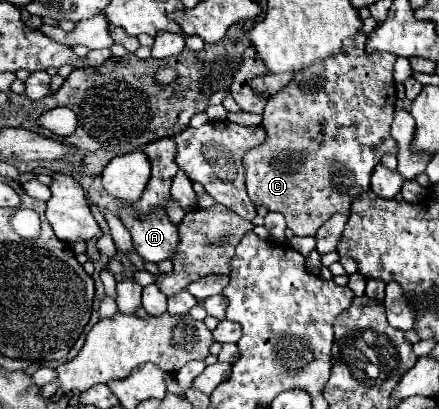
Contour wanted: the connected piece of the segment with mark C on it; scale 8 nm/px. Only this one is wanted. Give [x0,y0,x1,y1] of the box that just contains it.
[244,35,398,237]

